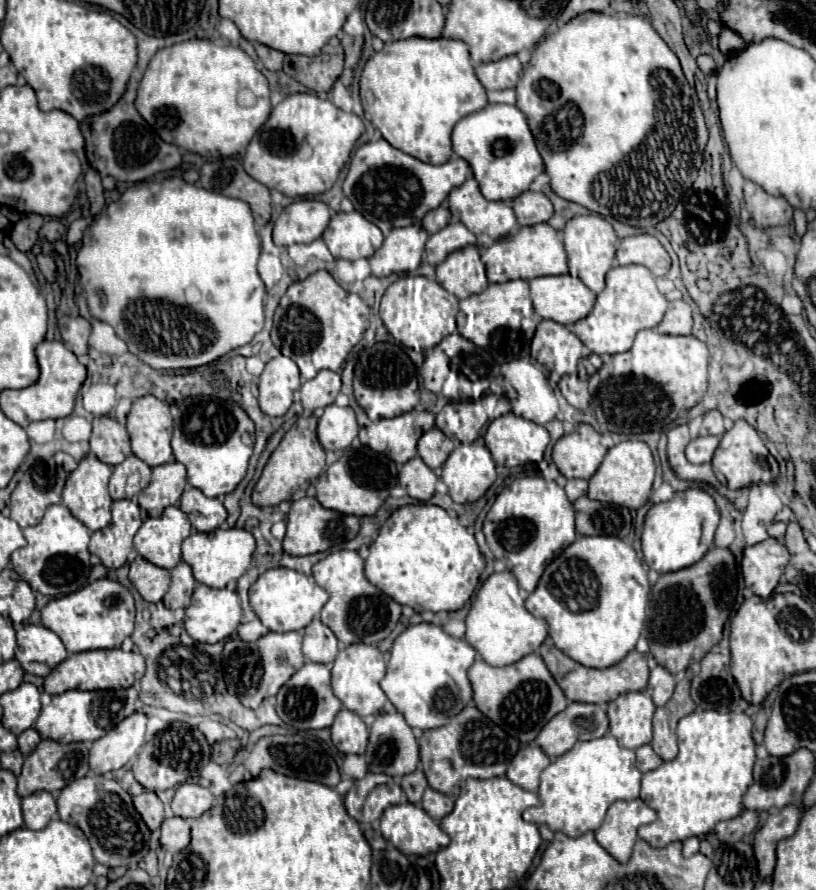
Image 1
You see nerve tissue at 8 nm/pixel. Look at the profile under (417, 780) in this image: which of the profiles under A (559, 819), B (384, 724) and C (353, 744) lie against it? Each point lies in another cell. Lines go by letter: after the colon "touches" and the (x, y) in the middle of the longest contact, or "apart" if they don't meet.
A: apart
B: touches (406, 774)
C: apart

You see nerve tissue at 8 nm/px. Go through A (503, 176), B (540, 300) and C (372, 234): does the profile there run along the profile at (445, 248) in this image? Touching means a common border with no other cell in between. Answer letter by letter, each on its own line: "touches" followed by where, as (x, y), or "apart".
A: apart
B: apart
C: apart

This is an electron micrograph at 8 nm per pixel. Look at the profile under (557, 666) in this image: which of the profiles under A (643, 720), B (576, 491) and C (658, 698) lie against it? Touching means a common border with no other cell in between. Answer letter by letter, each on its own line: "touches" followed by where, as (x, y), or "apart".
A: touches (624, 693)
B: apart
C: touches (647, 680)

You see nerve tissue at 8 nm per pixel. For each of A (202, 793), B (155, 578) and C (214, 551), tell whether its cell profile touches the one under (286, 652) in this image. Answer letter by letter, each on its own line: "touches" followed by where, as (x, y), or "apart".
A: apart
B: apart
C: apart

